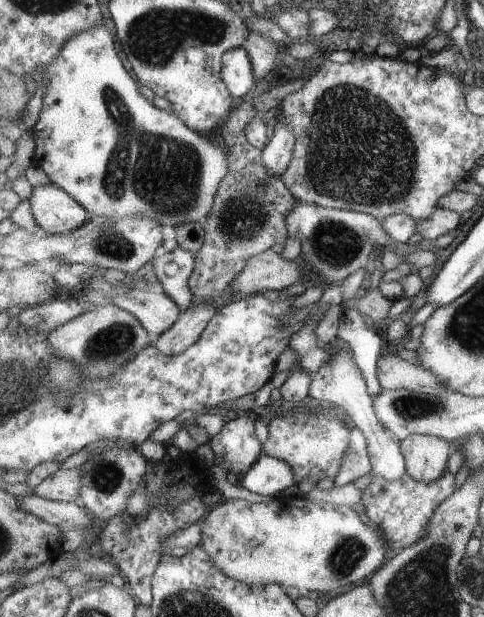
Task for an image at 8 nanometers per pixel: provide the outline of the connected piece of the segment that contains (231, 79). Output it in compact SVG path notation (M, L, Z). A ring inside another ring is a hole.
M244 46L230 49L223 59L222 77L233 97L248 95L256 83L254 63Z

